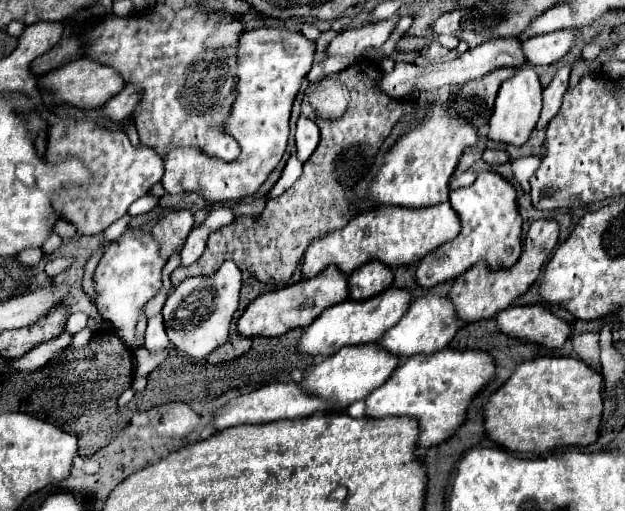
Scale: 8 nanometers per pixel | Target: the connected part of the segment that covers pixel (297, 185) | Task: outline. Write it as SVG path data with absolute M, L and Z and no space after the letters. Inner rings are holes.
M360 60L342 70L340 82L350 92L348 110L338 120L316 118L322 128L322 140L312 158L304 164L302 176L280 198L268 200L260 216L238 216L230 226L210 232L202 258L196 264L176 268L170 274L172 286L178 286L190 276L212 276L220 264L230 258L240 270L248 270L260 282L288 282L314 238L322 238L332 230L344 228L356 216L350 190L366 176L392 128L406 114L414 112L412 102L400 102L382 94L378 90L380 80L382 68L372 60ZM368 66L376 66L376 70Z

